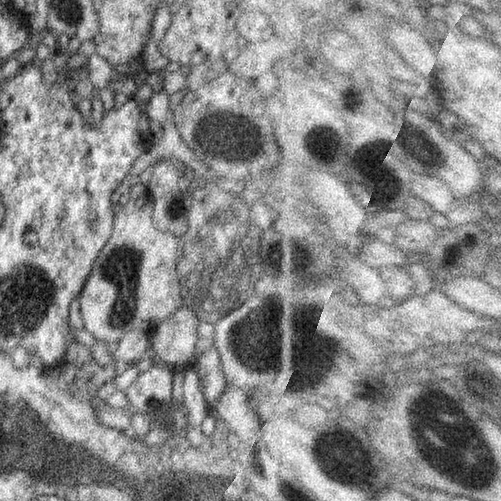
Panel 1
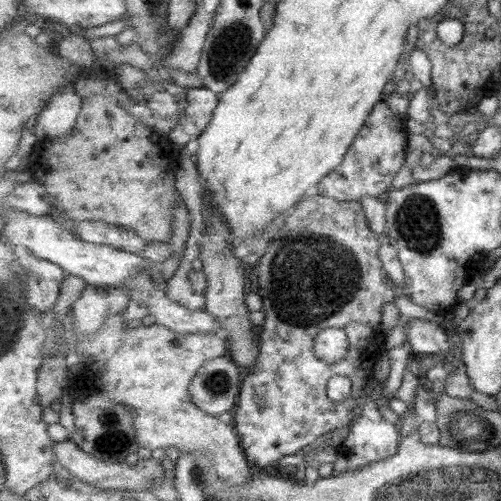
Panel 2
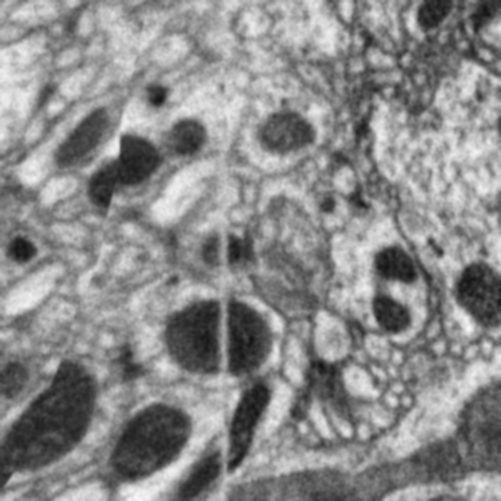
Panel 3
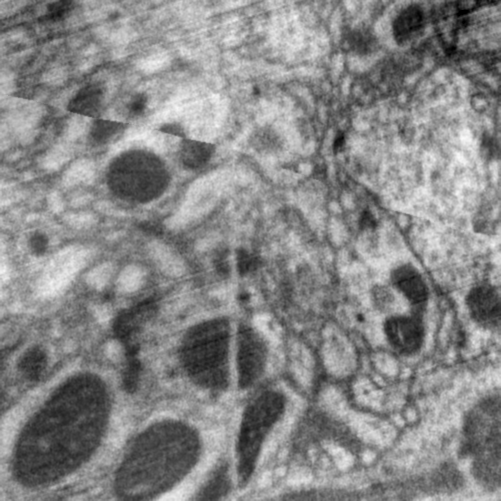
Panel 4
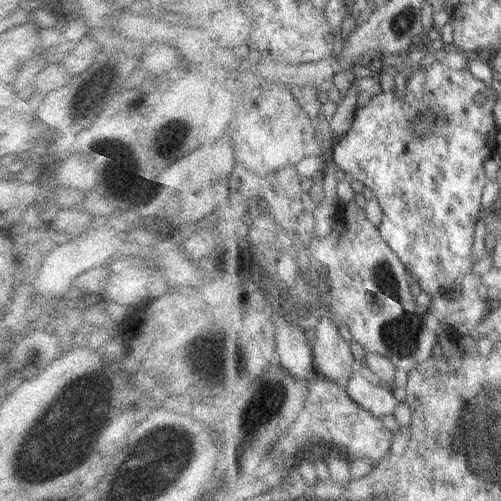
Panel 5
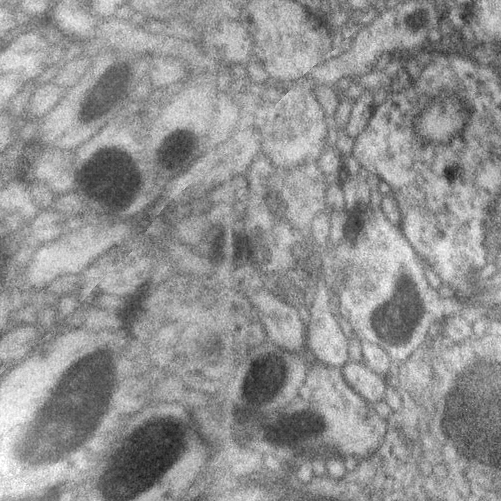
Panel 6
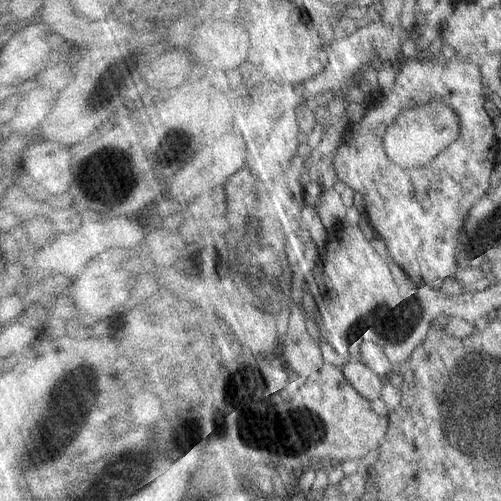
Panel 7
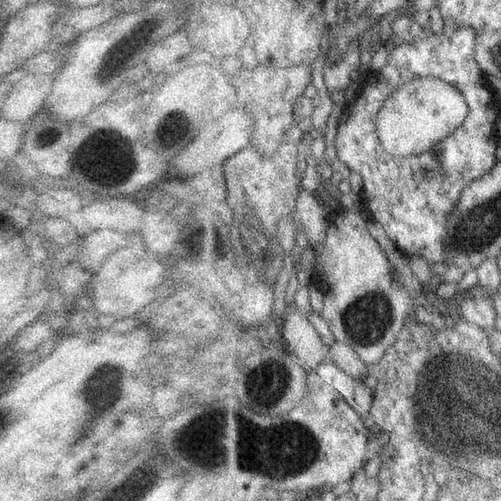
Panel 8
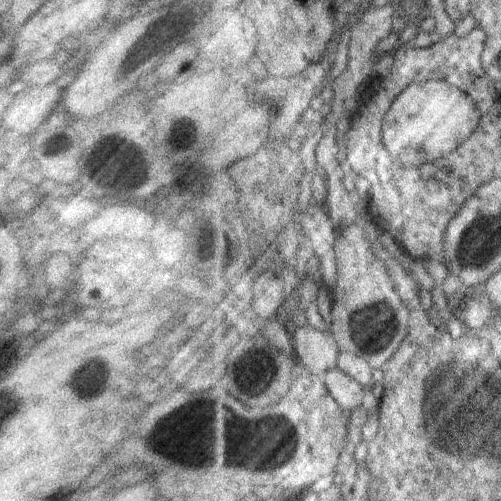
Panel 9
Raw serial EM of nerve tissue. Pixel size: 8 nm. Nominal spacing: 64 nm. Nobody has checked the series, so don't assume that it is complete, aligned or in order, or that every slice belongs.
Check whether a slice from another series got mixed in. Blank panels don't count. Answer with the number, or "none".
2

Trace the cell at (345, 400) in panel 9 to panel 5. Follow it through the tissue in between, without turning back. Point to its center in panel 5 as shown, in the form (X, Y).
(379, 400)

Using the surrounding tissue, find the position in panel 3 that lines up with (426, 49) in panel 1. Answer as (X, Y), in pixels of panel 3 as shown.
(76, 71)

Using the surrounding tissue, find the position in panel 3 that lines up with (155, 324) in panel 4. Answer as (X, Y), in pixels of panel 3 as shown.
(145, 309)

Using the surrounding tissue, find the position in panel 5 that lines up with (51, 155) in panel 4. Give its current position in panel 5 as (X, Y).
(49, 157)

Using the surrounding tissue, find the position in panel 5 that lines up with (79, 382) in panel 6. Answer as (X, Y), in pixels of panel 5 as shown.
(82, 395)

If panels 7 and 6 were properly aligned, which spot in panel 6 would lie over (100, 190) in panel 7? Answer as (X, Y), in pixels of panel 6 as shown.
(103, 189)

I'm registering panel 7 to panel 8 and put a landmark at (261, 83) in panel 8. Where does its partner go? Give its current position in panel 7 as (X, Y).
(260, 100)

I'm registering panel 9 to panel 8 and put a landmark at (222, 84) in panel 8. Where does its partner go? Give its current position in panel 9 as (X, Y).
(233, 92)

